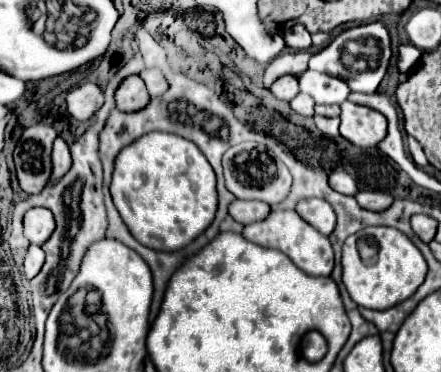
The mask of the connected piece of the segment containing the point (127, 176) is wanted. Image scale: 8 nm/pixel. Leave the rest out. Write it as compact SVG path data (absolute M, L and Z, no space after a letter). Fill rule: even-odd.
M149 132L115 158L111 196L129 232L153 250L179 250L197 238L217 210L215 172L195 142L171 132Z

